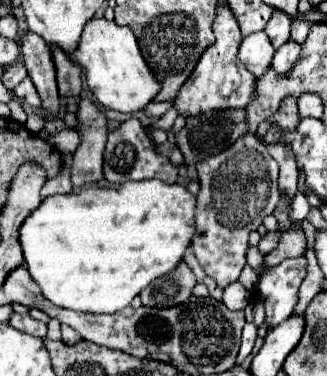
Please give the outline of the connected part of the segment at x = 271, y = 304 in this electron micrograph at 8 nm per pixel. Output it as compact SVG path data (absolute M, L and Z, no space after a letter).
M305 257L285 259L259 279L259 295L263 297L267 317L265 321L275 327L289 319L299 299L299 285L305 279Z

